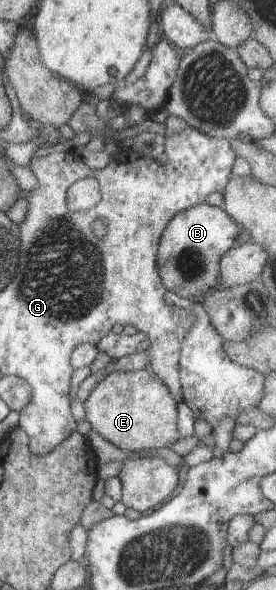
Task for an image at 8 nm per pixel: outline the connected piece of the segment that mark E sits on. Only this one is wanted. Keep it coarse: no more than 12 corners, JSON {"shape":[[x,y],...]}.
{"shape":[[150,367],[107,374],[83,405],[129,456],[181,438],[177,401]]}

